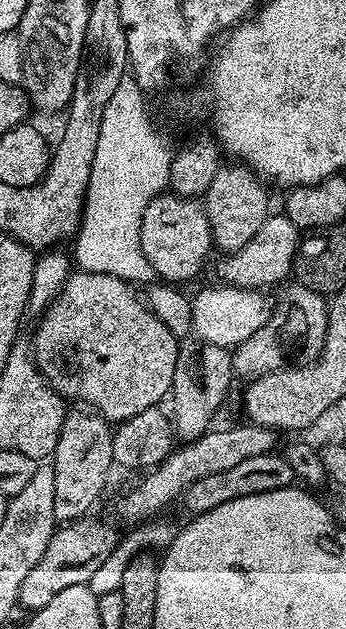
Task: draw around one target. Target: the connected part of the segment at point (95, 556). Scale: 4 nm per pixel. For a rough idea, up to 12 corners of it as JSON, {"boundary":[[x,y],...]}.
{"boundary":[[79,518],[55,530],[20,587],[22,609],[42,609],[89,584],[120,540]]}

